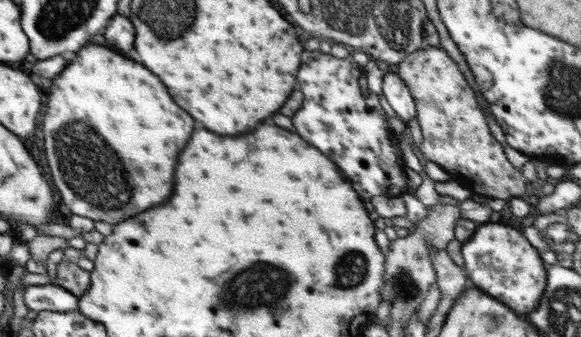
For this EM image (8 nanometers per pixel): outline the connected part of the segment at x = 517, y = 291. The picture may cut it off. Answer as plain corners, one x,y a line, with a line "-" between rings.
500,224
478,226
472,238
462,244
461,255
468,280
476,288
482,288
482,292
494,296
494,300
502,300
502,304
514,308
518,314
528,314
534,310
544,290
544,266
538,258
538,252
520,232

